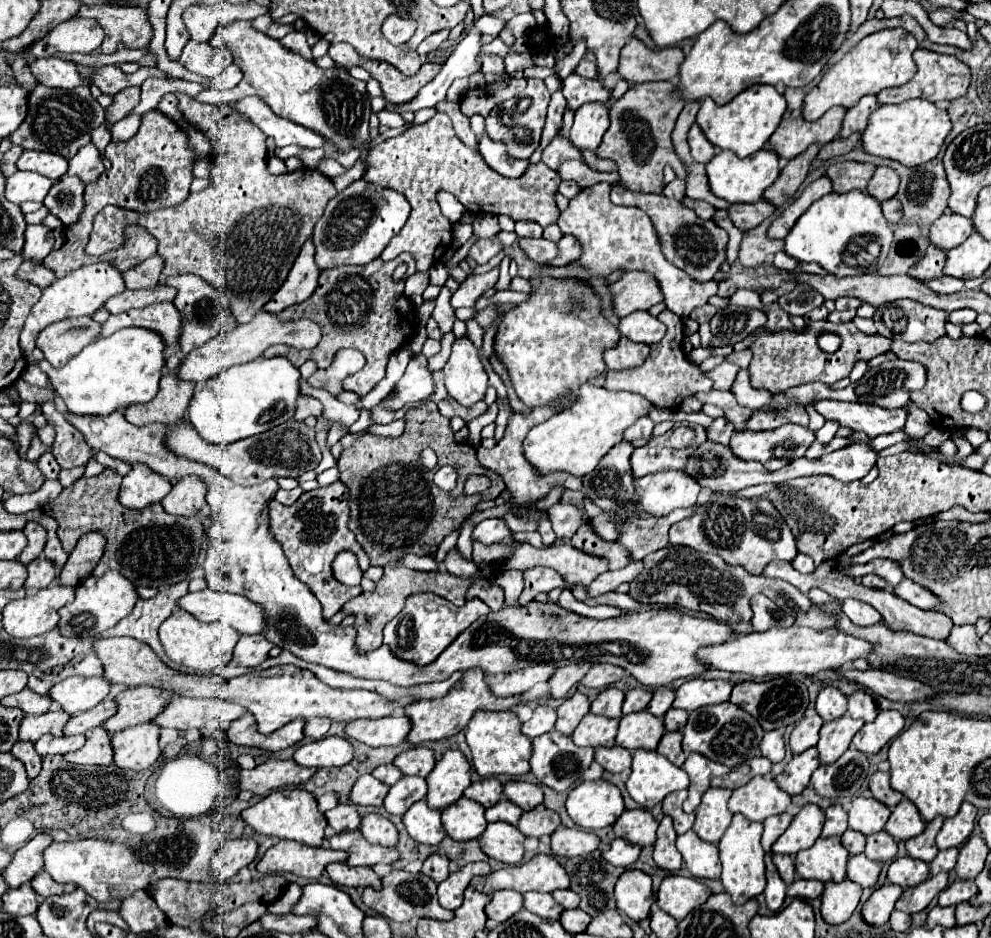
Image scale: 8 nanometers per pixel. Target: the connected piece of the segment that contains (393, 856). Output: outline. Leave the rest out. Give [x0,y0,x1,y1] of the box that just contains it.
[327,830,399,868]

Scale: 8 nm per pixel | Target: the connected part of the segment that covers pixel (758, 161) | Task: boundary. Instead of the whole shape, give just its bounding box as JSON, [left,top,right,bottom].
[705,150,779,204]

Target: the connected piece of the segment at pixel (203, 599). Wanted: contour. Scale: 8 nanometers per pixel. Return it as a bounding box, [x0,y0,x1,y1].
[177,588,263,634]

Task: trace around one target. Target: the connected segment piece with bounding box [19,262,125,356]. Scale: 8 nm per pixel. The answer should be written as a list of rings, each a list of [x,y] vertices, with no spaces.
[[[99,262],[99,264],[91,264],[91,266],[83,266],[71,274],[67,274],[65,278],[55,280],[51,286],[47,286],[47,290],[43,290],[39,302],[31,308],[25,326],[23,326],[23,334],[19,336],[19,346],[21,350],[29,356],[35,348],[35,334],[39,334],[39,330],[43,330],[45,326],[65,320],[65,318],[79,318],[79,316],[91,316],[95,314],[111,296],[117,296],[119,292],[125,290],[121,272],[117,268],[113,268],[107,262]]]

